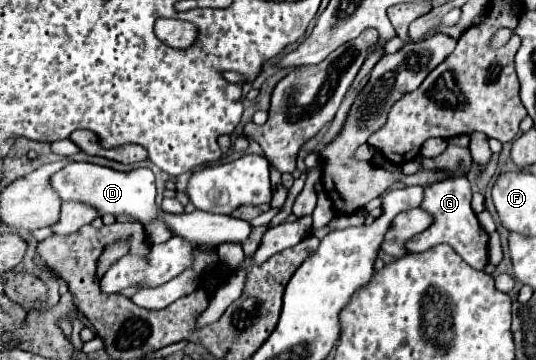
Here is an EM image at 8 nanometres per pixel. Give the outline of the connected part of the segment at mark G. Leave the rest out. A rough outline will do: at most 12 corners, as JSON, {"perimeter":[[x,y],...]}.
{"perimeter":[[467,178],[425,186],[433,224],[409,252],[449,244],[469,266],[487,264],[487,232],[471,210]]}

